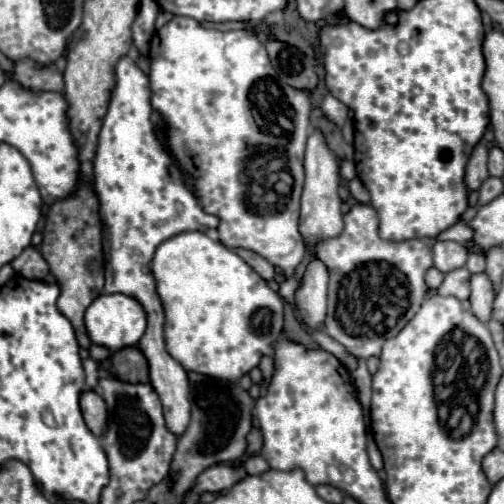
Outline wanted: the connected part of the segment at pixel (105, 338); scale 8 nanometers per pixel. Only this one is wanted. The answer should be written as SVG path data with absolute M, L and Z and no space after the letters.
M121 293L99 295L85 311L85 329L89 333L91 343L107 347L109 351L119 351L123 347L137 345L141 335L145 333L145 327L147 327L147 315L143 307L133 297Z

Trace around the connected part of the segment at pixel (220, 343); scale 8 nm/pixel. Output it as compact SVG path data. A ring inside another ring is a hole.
M183 231L155 249L151 273L165 311L167 351L187 371L219 381L239 381L245 373L259 365L263 355L273 355L273 345L283 331L283 301L235 251L209 239L207 233Z

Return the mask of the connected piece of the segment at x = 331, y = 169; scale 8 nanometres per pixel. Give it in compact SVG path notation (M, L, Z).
M313 131L307 141L305 151L305 187L301 195L301 219L299 219L299 233L305 243L315 249L317 243L337 237L343 231L343 213L341 213L341 199L339 199L339 163L337 157L325 145L323 133Z

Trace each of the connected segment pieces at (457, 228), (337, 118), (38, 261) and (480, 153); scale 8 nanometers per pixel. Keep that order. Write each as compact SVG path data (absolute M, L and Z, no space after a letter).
M461 221L437 235L437 239L449 239L449 241L457 241L457 243L467 243L471 237L473 237L473 231L469 229L467 223L461 223Z
M327 95L327 97L323 99L321 111L323 111L325 117L327 117L329 121L333 121L337 127L343 127L343 123L347 121L347 115L349 115L349 109L347 109L341 101L337 101L333 95Z
M27 247L17 259L11 261L11 267L21 277L33 279L33 281L43 281L49 273L49 265L45 263L45 259L41 257L41 253L35 247Z
M477 145L469 157L467 169L465 169L465 187L469 191L479 191L481 183L489 177L487 173L487 149L483 145Z

